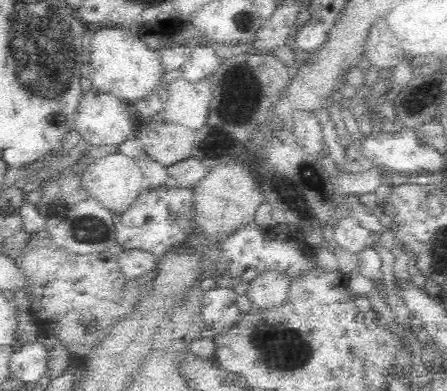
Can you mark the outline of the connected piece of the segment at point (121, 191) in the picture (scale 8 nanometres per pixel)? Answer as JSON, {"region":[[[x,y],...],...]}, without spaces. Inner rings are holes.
{"region":[[[113,150],[98,151],[96,155],[102,155],[102,153],[106,153],[106,157],[96,159],[94,165],[90,165],[88,169],[84,166],[80,169],[79,184],[102,207],[106,207],[113,214],[121,214],[132,205],[133,201],[136,201],[138,194],[145,188],[144,177],[130,157],[118,154]],[[82,171],[86,171],[86,173],[82,173]]]}

